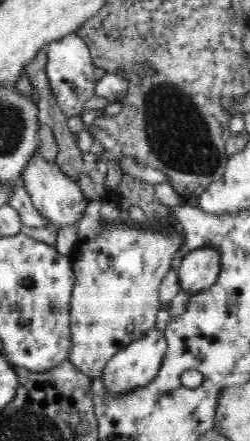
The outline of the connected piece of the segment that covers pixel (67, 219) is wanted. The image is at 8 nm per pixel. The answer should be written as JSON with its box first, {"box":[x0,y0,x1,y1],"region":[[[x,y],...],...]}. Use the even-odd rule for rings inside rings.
{"box":[21,156,89,228],"region":[[[41,156],[31,157],[30,162],[21,174],[21,184],[30,195],[32,206],[37,209],[41,216],[52,221],[53,228],[67,228],[67,226],[78,225],[83,218],[83,213],[89,201],[84,196],[81,188],[71,176],[61,173],[59,166],[45,162]]]}

